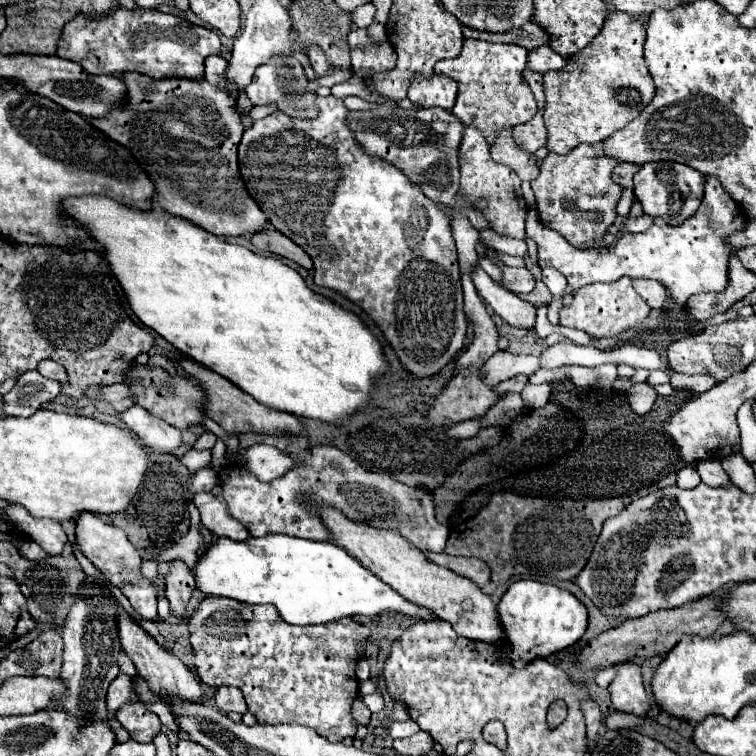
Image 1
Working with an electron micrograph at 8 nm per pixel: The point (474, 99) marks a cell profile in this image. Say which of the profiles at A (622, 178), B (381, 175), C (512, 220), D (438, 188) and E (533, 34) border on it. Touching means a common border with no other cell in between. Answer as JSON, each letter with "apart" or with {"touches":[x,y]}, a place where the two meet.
{"A":"apart","B":"apart","C":{"touches":[481,133]},"D":{"touches":[457,119]},"E":{"touches":[498,42]}}

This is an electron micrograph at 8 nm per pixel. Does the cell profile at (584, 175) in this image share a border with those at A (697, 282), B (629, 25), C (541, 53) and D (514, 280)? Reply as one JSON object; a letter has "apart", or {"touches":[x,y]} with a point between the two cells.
{"A":{"touches":[556,231]},"B":{"touches":[576,146]},"C":"apart","D":"apart"}

